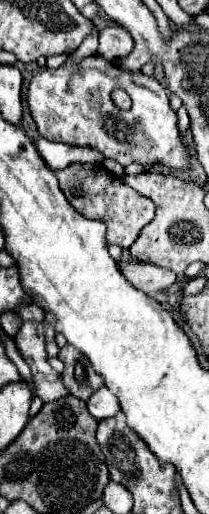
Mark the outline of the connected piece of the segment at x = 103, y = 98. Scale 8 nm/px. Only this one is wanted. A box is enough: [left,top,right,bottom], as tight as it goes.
[27,55,189,169]

